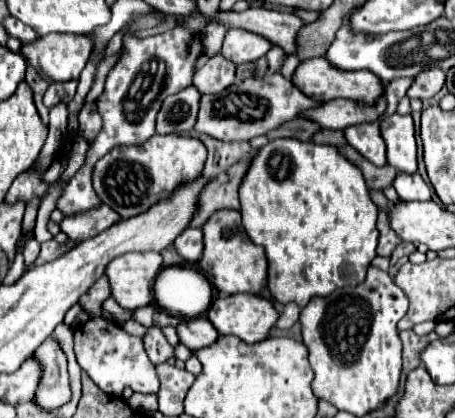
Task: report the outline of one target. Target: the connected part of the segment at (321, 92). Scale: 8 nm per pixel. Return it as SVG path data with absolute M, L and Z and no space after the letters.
M316 56L316 58L308 58L304 62L300 62L300 66L296 68L292 82L298 86L298 90L302 90L308 98L314 100L334 100L334 98L350 98L350 100L366 100L368 104L374 104L374 100L378 96L382 96L384 86L378 80L378 76L374 76L370 70L340 70L336 66L332 66L326 56Z

